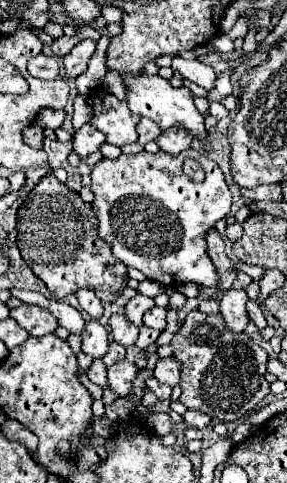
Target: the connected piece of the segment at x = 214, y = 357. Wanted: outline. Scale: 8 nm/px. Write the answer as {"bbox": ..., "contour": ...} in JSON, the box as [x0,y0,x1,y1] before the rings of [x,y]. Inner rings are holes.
{"bbox":[171,311,269,423],"contour":[[[191,311],[185,317],[183,327],[175,333],[171,345],[175,349],[173,355],[183,363],[179,401],[187,409],[197,409],[211,415],[215,421],[229,423],[247,417],[269,393],[269,383],[265,381],[267,351],[247,333],[229,331],[219,313],[205,315]]]}

